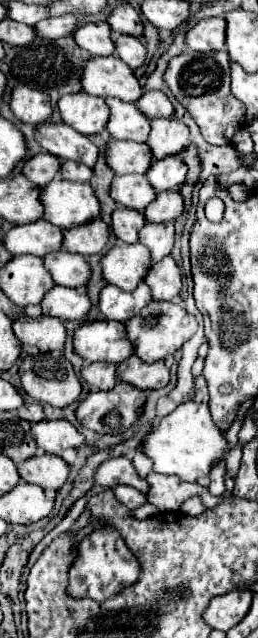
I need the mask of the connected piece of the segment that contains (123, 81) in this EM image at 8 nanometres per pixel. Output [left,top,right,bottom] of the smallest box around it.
[83,56,143,102]

